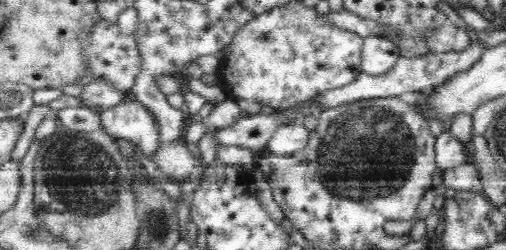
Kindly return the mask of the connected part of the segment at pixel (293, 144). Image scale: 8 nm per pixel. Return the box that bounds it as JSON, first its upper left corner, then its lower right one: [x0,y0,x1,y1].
[266,123,311,157]

